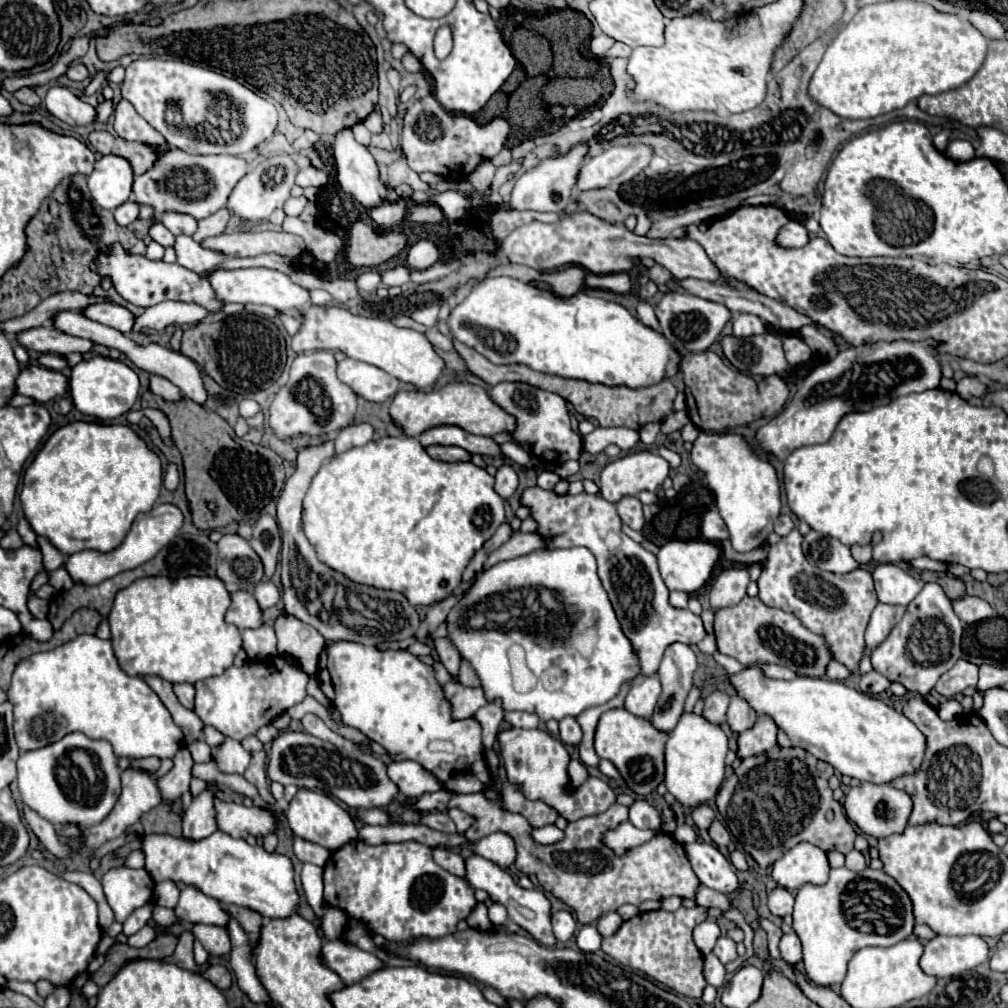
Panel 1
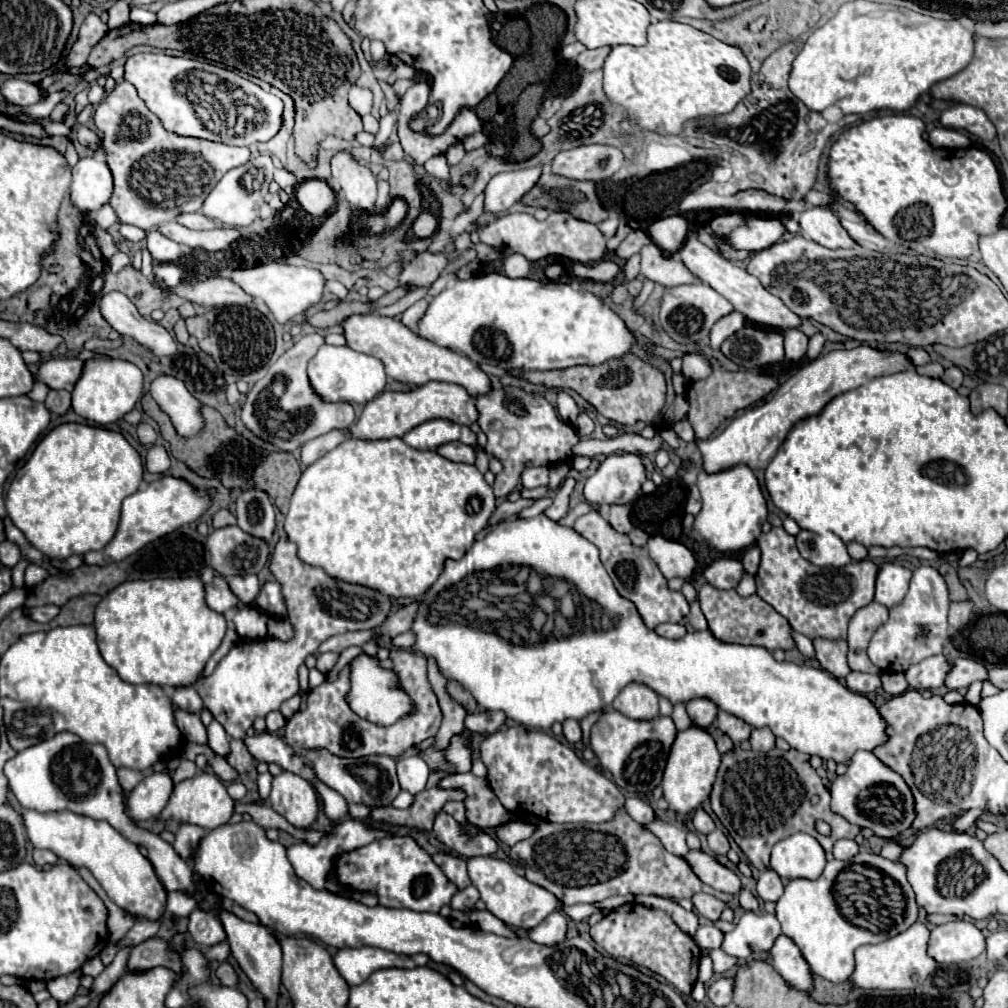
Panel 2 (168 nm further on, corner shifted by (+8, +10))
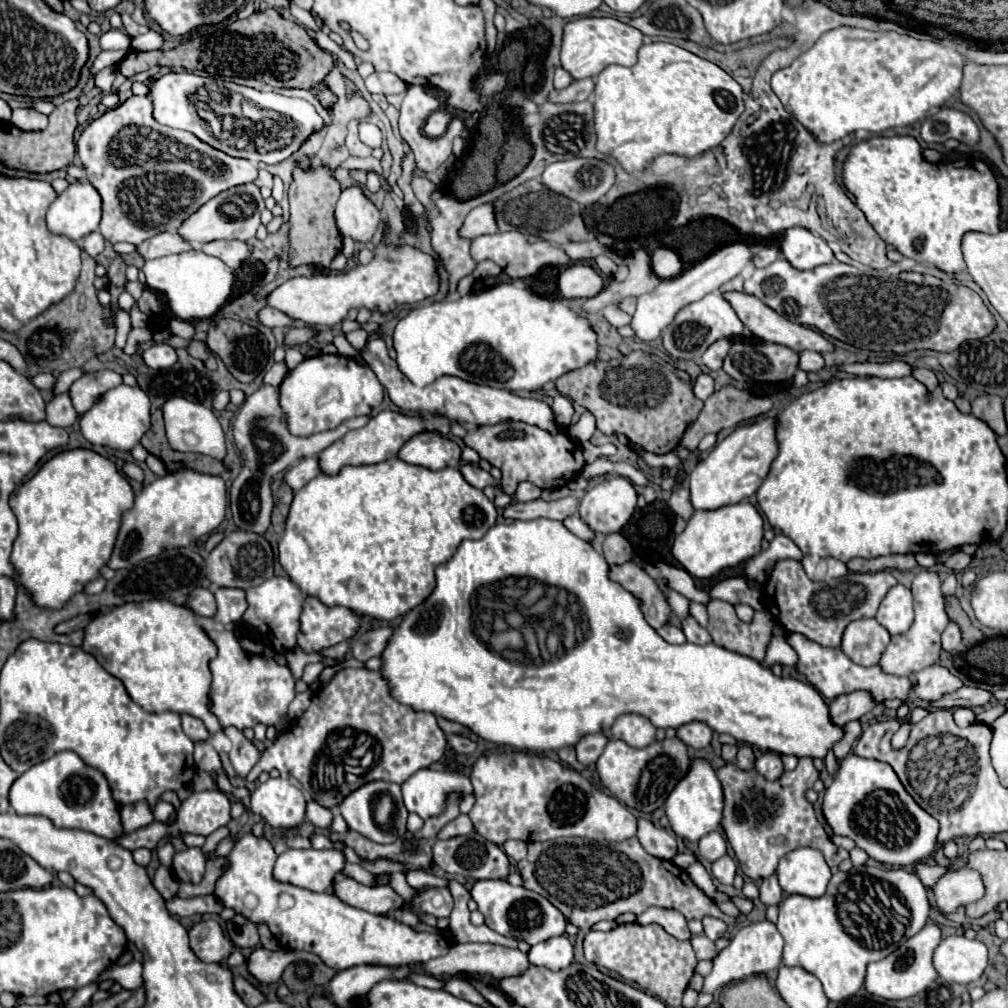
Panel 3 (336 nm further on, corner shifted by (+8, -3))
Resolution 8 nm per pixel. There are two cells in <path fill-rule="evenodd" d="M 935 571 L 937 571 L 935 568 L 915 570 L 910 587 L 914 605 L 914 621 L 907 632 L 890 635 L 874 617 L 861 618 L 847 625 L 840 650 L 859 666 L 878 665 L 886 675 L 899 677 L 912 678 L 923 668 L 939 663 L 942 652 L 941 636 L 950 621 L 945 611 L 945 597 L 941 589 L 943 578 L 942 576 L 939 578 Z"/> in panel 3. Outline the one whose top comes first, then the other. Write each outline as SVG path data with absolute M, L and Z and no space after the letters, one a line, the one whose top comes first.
M935 568L915 570L912 585L912 601L914 605L914 621L907 632L890 635L889 645L881 653L878 666L886 675L910 677L916 672L939 663L942 652L941 636L950 624L945 611L945 597L941 589L943 578L935 574Z
M861 618L847 625L840 650L859 666L876 666L889 642L889 632L877 619Z

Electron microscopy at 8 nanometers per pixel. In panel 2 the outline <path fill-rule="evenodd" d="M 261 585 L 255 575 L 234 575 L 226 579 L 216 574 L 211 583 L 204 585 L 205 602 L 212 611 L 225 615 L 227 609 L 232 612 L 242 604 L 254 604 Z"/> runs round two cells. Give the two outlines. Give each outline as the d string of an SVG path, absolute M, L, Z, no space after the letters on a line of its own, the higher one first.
M216 574L211 583L204 585L204 590L205 602L212 611L225 615L228 613L227 609L232 612L241 605L239 599L233 595L228 580L221 575Z
M234 575L227 580L233 595L239 599L241 605L254 604L262 585L257 576Z

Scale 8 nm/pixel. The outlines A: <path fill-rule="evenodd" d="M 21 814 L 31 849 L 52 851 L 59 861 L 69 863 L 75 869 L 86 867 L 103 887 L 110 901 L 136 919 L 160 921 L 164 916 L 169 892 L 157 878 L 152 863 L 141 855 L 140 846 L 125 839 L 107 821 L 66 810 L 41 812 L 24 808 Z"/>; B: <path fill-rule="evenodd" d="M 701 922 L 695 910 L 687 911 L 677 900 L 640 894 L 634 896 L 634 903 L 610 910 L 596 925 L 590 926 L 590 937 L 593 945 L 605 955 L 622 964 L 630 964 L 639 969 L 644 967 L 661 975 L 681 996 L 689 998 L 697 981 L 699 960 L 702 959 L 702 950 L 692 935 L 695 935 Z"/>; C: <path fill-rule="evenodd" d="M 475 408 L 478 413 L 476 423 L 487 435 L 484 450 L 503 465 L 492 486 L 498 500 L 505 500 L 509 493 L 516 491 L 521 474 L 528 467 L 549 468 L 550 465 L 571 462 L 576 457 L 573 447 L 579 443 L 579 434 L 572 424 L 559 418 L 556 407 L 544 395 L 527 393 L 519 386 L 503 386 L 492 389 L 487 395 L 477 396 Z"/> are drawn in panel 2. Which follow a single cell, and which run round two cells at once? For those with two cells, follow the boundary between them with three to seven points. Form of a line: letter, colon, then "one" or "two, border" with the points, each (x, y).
A: one
B: two, border (634, 902), (663, 910), (682, 930), (691, 936)
C: one

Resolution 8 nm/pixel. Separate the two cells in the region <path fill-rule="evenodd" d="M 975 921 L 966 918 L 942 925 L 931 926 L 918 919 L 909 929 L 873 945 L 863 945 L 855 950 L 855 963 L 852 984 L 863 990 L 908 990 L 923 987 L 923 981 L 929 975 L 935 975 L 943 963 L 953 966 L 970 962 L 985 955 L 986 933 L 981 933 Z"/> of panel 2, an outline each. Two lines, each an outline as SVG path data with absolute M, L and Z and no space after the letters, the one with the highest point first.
M966 918L931 926L927 953L939 966L970 962L985 955L986 933L981 933L975 921Z
M918 919L909 929L873 945L863 945L855 950L855 963L852 984L863 990L908 990L923 987L929 975L935 975L939 967L935 959L927 953L931 925Z

